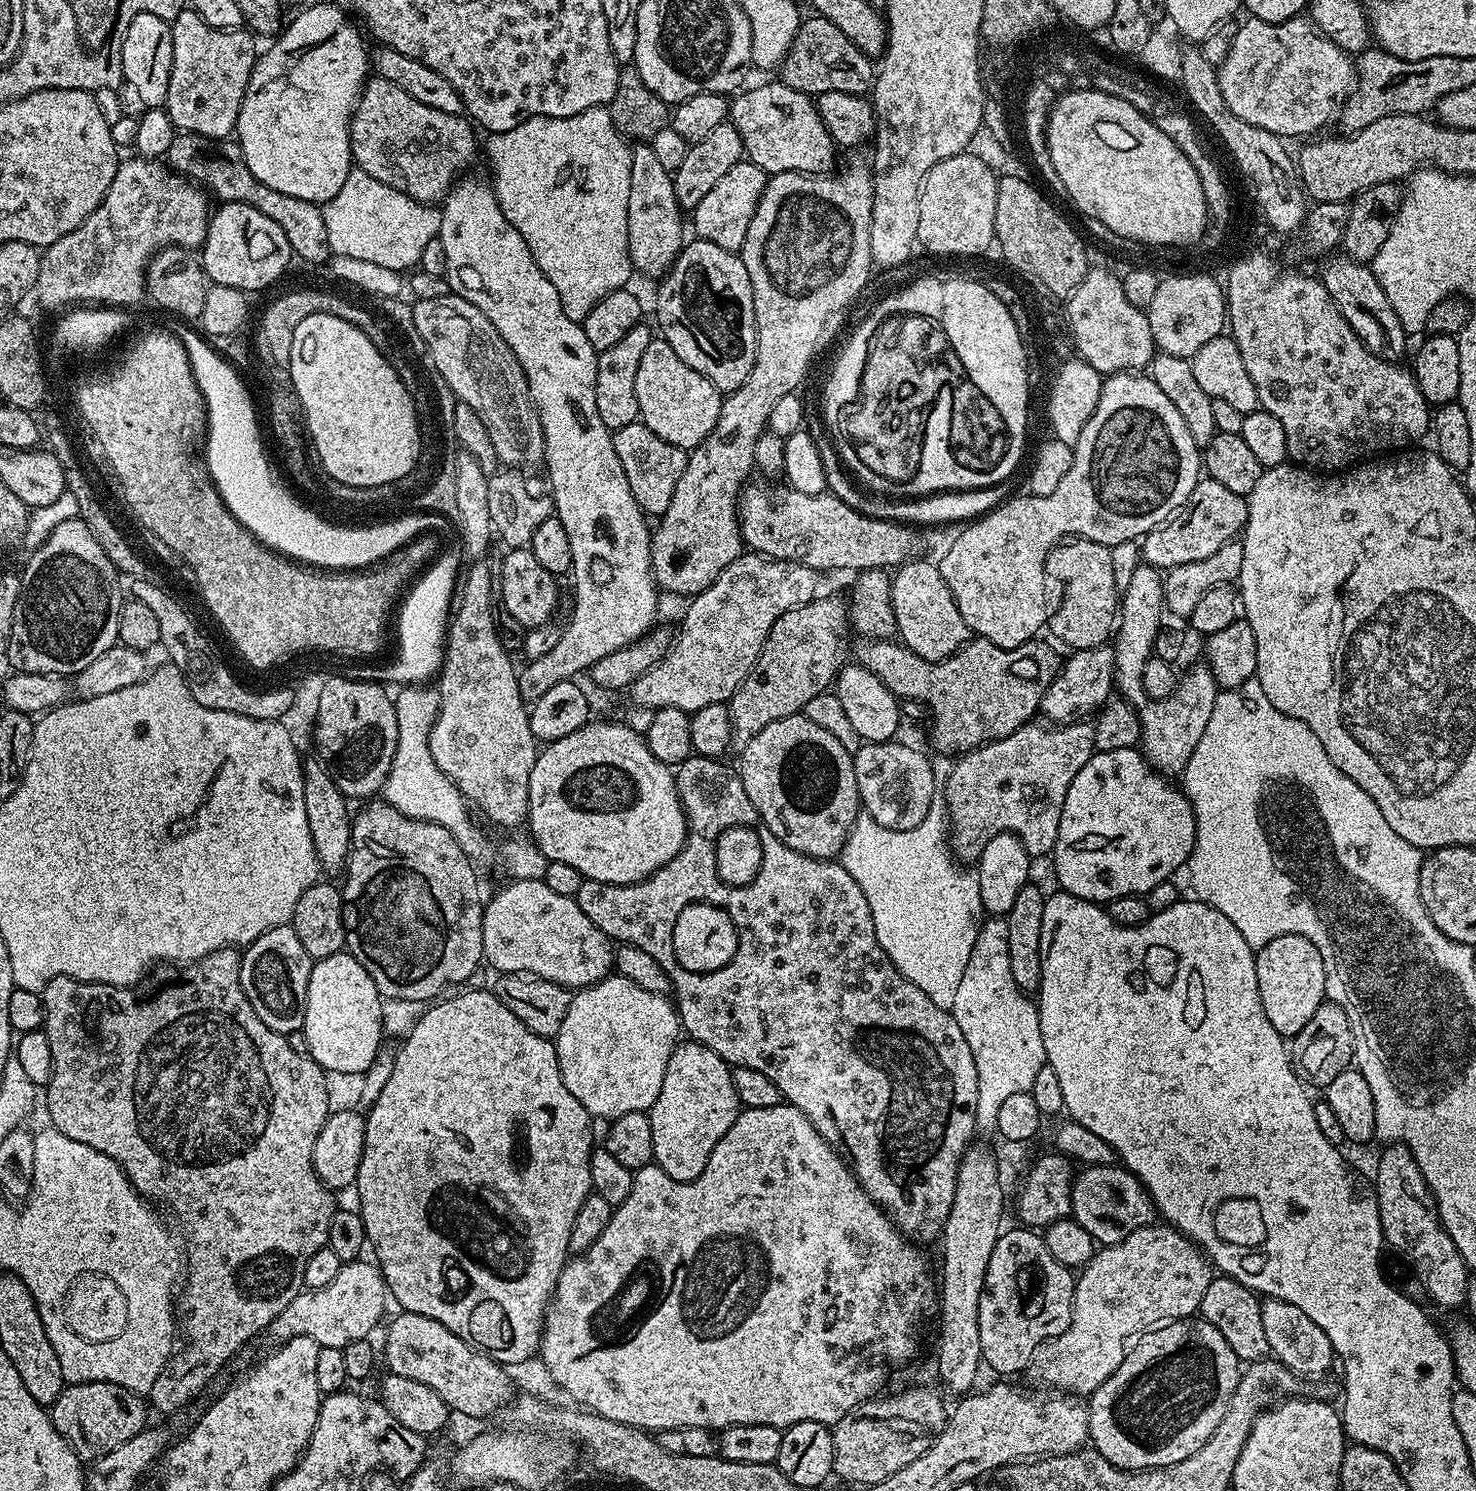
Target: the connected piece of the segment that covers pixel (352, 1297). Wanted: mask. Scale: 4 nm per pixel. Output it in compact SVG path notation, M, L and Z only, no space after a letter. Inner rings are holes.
M367 1259L341 1263L338 1278L330 1286L301 1290L298 1298L274 1318L270 1335L276 1342L293 1340L299 1336L314 1338L322 1348L345 1348L350 1342L369 1339L376 1323L384 1316L384 1303L389 1303L390 1293L384 1283L384 1275L375 1263Z

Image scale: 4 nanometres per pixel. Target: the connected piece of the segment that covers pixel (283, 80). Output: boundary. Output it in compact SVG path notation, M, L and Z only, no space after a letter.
M334 2L328 4L316 4L313 8L308 8L305 12L300 12L292 21L287 21L286 27L280 35L271 41L268 49L259 53L256 65L252 71L250 82L244 91L240 113L236 119L235 139L240 145L246 166L258 182L266 182L270 190L279 190L282 194L290 194L290 198L302 198L306 202L323 206L327 204L338 190L342 190L342 182L346 182L346 174L350 174L354 167L352 159L352 143L350 142L350 126L352 125L352 115L356 109L356 103L360 101L360 93L363 92L365 84L370 79L370 52L364 45L364 40L360 37L360 32L351 24L349 13L339 8Z

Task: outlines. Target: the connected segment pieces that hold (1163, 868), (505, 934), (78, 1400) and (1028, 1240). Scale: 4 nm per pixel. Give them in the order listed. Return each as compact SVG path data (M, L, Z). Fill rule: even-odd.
M1123 748L1122 750L1106 750L1096 752L1088 759L1086 766L1074 774L1074 782L1070 782L1070 790L1066 790L1066 802L1062 806L1062 818L1058 822L1058 838L1056 845L1052 847L1050 861L1056 867L1056 880L1061 889L1083 900L1090 900L1094 904L1107 905L1109 900L1122 898L1123 896L1144 896L1150 893L1159 883L1171 881L1175 872L1187 865L1190 854L1194 850L1194 838L1196 837L1196 819L1194 810L1188 797L1179 787L1176 788L1171 779L1165 778L1157 772L1144 758L1143 751L1136 748Z
M513 879L492 901L484 904L482 946L484 960L492 963L497 973L518 972L540 976L569 990L588 988L609 975L614 968L614 944L608 939L570 896L558 894L544 884L543 880Z
M82 1382L68 1384L50 1405L50 1415L58 1434L66 1438L81 1461L92 1462L110 1450L130 1442L134 1434L144 1431L149 1409L143 1395L128 1392L110 1382ZM144 1404L145 1408L144 1409Z
M1015 1226L1009 1230L1001 1231L998 1242L994 1246L994 1254L990 1254L990 1266L986 1266L986 1282L982 1290L982 1298L978 1306L978 1334L982 1338L982 1360L985 1365L988 1364L996 1372L1020 1372L1023 1373L1028 1365L1032 1363L1032 1355L1044 1345L1047 1340L1052 1340L1056 1336L1061 1336L1066 1330L1066 1326L1070 1326L1072 1321L1072 1303L1074 1302L1074 1283L1073 1269L1067 1268L1062 1262L1058 1262L1054 1258L1054 1254L1050 1254L1050 1250L1046 1250L1046 1242L1043 1235L1039 1231L1033 1230L1027 1226Z

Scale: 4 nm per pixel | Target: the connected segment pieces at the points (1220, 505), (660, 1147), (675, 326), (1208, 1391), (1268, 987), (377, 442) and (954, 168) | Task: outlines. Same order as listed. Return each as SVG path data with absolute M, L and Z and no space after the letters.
M1202 478L1194 486L1190 498L1186 498L1186 502L1178 506L1176 512L1142 537L1143 563L1167 570L1186 562L1210 558L1214 550L1222 550L1222 546L1237 539L1243 533L1247 521L1248 502L1245 497L1234 494L1234 490L1226 490L1222 482Z
M688 1038L677 1043L670 1054L670 1062L666 1062L666 1078L662 1078L662 1090L658 1090L658 1098L648 1109L650 1118L650 1134L654 1138L652 1159L656 1167L675 1180L693 1180L706 1170L706 1162L710 1162L710 1154L714 1146L734 1126L742 1105L734 1090L732 1068L710 1046L702 1046L697 1040Z
M692 238L681 248L676 260L668 269L666 275L659 281L660 289L656 292L656 320L660 323L659 335L670 346L670 350L674 350L674 354L678 354L678 358L682 358L682 362L686 362L686 366L690 366L694 370L698 370L698 374L702 374L708 381L712 383L722 394L727 394L738 390L738 386L742 386L742 382L746 382L746 378L750 374L750 370L756 361L756 319L754 318L754 294L750 286L750 274L746 274L746 266L740 261L739 255L730 250L722 250L722 246L714 246L714 242Z
M1189 1318L1165 1322L1146 1333L1126 1354L1122 1366L1102 1382L1087 1397L1088 1438L1091 1447L1102 1454L1115 1466L1128 1472L1138 1472L1142 1468L1169 1468L1182 1458L1190 1458L1202 1446L1206 1438L1218 1430L1226 1406L1240 1381L1242 1361L1230 1350L1226 1338L1210 1326L1203 1318Z
M1282 934L1274 942L1266 942L1256 952L1256 973L1258 974L1258 994L1262 998L1262 1010L1270 1018L1270 1026L1285 1038L1295 1038L1310 1022L1314 1010L1325 1003L1326 970L1318 946L1310 938L1298 934Z
M325 312L302 318L298 330L294 330L294 342L290 342L290 374L297 398L301 400L303 423L311 447L312 444L316 447L316 456L328 480L336 480L345 489L352 489L381 486L410 474L421 450L415 404L394 366L390 366L387 355L370 342L357 324Z
M969 151L938 162L926 174L920 191L916 235L919 247L940 256L976 256L993 247L997 179L997 173Z

